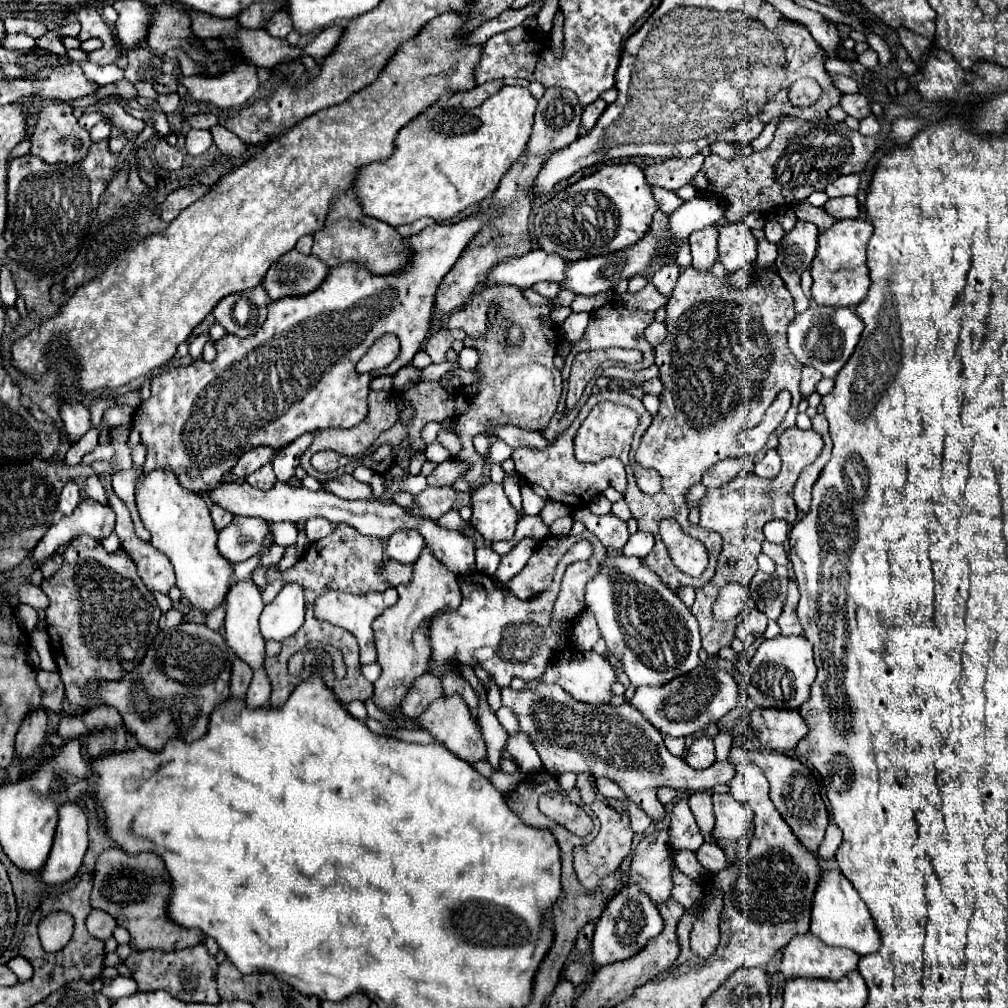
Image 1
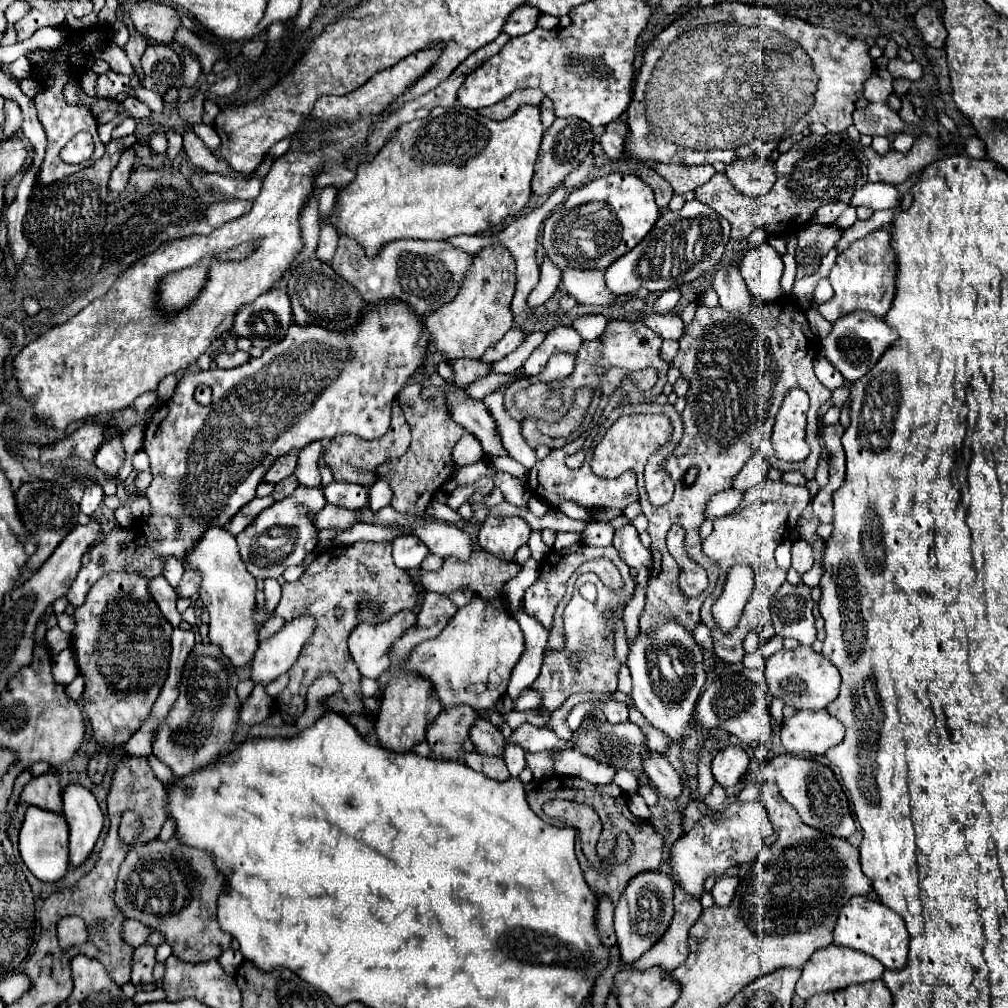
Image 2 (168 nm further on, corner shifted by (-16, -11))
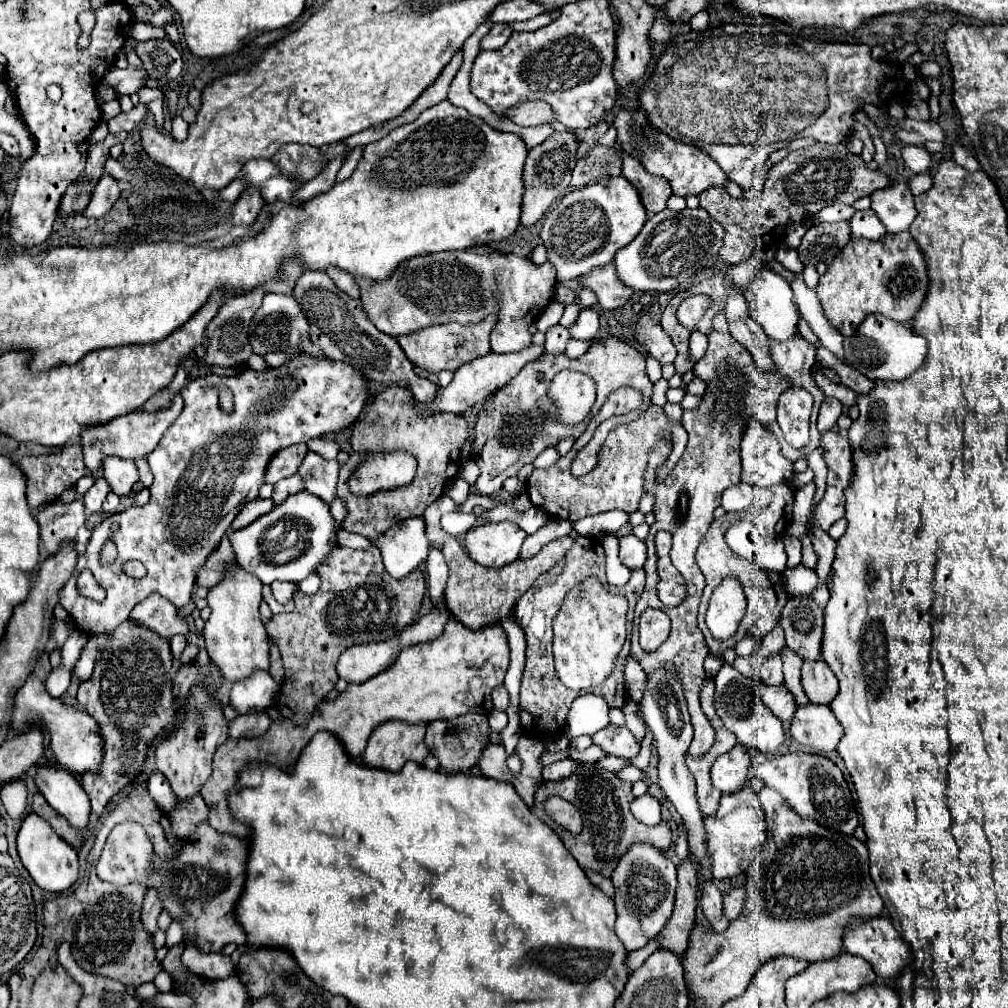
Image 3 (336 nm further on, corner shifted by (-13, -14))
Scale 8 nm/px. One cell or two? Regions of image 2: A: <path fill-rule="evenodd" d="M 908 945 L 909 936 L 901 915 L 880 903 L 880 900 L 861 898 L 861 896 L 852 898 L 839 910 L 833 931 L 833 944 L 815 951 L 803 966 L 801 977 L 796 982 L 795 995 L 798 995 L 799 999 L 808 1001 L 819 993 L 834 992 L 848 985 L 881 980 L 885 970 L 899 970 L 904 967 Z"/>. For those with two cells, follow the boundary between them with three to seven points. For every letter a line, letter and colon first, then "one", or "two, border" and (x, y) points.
A: two, border (833, 944), (848, 946), (870, 954), (885, 969)

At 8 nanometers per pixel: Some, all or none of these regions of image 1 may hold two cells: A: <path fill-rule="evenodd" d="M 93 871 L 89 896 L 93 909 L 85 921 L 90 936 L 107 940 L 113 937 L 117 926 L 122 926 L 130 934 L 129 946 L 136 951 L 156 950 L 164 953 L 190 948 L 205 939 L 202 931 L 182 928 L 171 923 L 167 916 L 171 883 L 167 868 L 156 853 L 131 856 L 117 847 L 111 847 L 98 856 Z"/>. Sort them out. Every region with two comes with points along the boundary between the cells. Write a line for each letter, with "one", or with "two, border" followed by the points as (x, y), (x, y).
A: two, border (93, 909), (97, 908), (105, 911), (117, 925)

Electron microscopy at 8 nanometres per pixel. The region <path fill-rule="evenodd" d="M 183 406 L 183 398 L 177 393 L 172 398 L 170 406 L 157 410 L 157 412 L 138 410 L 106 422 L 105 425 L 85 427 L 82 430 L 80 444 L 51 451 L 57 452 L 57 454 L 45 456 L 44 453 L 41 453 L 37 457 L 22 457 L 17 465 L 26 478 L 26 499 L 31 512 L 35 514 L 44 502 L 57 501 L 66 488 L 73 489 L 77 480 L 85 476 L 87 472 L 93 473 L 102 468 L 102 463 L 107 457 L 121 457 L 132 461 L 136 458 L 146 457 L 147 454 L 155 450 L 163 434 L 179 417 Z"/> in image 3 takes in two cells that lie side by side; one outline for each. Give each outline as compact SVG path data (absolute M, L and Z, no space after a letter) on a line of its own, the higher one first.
M180 394L174 395L170 406L157 412L145 412L138 410L125 414L113 421L106 422L105 425L95 425L85 427L82 430L82 453L87 472L93 473L102 468L102 463L107 457L121 457L134 461L136 458L146 457L153 452L166 430L173 424L181 411L184 401Z
M82 443L73 444L69 448L57 448L57 450L51 452L57 452L57 454L45 456L44 453L41 453L37 457L22 457L21 461L17 463L26 478L27 505L34 514L44 502L55 502L66 488L73 489L75 483L78 482L77 480L87 473L83 459Z

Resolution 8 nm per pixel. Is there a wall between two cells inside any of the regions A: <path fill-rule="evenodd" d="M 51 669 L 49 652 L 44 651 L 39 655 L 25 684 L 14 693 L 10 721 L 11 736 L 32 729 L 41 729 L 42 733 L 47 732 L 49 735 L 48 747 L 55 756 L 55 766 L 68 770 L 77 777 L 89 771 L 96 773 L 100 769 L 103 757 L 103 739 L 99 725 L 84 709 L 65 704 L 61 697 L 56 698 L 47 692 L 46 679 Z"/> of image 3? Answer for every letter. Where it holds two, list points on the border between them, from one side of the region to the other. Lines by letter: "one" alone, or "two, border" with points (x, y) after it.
A: one

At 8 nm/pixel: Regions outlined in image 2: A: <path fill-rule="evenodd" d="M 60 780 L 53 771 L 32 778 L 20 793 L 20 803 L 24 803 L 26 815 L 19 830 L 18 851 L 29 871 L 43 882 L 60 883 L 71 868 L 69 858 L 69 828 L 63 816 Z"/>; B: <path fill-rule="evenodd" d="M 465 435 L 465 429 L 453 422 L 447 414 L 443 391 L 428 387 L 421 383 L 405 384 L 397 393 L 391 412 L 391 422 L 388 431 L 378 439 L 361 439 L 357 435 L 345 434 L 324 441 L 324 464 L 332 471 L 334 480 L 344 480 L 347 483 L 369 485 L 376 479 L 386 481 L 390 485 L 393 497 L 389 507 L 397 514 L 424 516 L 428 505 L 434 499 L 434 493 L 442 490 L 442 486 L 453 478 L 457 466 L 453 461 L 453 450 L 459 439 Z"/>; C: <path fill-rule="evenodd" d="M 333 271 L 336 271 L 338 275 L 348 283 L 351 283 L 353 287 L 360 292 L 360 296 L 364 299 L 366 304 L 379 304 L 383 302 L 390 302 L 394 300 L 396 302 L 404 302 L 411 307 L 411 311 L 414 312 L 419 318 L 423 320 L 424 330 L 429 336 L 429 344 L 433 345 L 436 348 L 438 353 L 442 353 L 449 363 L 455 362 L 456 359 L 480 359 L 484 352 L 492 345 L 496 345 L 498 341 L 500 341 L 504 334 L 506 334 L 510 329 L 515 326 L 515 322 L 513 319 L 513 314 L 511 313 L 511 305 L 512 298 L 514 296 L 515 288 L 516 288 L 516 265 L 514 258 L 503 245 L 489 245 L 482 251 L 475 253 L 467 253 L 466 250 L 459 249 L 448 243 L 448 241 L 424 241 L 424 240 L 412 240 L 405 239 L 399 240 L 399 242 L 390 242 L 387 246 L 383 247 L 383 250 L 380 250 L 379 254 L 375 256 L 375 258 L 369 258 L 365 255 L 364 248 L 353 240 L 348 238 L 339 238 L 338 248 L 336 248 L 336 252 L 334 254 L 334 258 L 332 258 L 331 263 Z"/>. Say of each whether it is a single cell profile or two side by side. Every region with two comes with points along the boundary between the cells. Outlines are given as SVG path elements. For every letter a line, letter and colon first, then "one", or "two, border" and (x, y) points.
A: two, border (27, 806), (33, 805), (40, 809), (62, 814)
B: two, border (397, 400), (409, 427), (410, 440), (401, 455), (382, 462), (375, 471)
C: two, border (475, 254), (474, 260), (469, 266), (458, 292), (452, 299), (422, 319)

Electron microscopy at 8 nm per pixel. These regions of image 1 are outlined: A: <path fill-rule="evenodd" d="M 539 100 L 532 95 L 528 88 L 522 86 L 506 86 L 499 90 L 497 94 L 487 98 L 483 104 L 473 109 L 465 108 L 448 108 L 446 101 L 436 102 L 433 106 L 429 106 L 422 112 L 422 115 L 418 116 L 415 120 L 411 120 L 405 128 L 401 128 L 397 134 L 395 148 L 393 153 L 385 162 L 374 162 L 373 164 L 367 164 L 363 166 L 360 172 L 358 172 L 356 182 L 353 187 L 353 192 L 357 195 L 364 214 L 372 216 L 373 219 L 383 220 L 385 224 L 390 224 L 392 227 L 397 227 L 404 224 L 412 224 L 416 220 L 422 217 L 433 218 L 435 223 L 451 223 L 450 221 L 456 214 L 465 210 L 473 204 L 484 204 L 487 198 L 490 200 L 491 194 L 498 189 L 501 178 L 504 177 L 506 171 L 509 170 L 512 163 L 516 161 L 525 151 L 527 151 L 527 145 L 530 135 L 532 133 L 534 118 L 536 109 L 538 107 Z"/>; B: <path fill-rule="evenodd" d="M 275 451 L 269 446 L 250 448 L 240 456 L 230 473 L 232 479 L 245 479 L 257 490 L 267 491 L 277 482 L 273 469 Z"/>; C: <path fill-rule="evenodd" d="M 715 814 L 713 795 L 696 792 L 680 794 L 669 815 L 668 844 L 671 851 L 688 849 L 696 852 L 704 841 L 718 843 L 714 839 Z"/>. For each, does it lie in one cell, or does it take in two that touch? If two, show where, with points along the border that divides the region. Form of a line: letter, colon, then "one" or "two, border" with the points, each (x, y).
A: one
B: two, border (272, 463), (265, 463), (244, 478)
C: two, border (690, 794), (687, 798), (687, 805), (704, 840)

